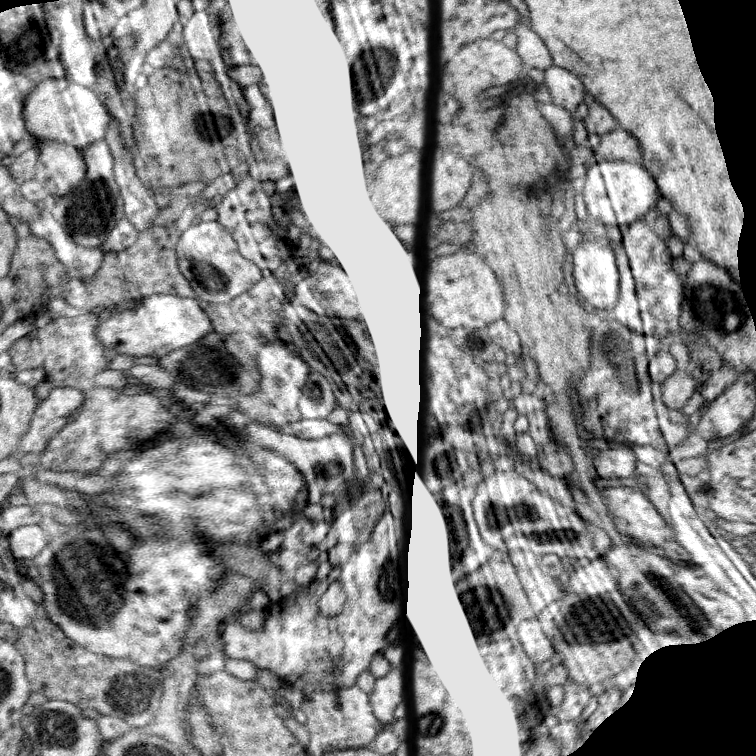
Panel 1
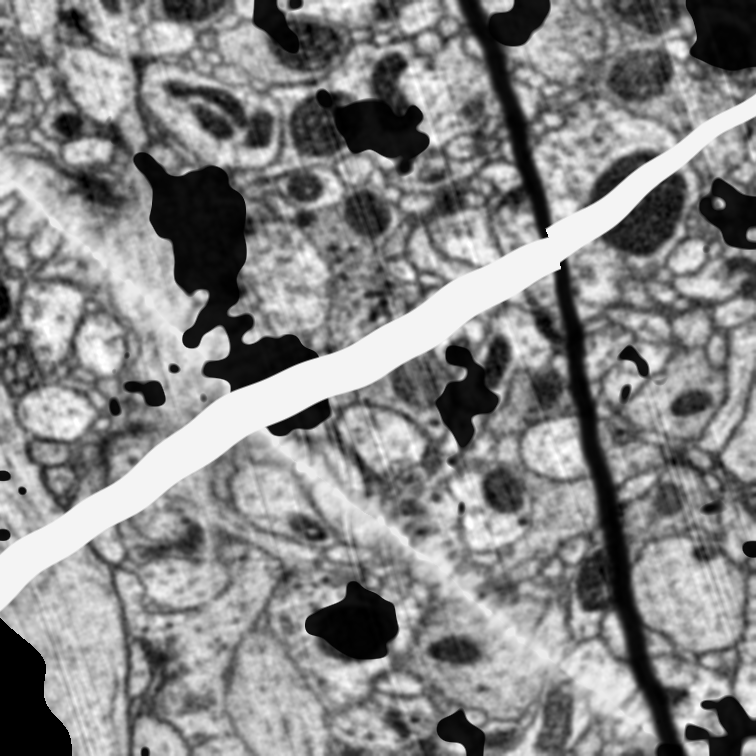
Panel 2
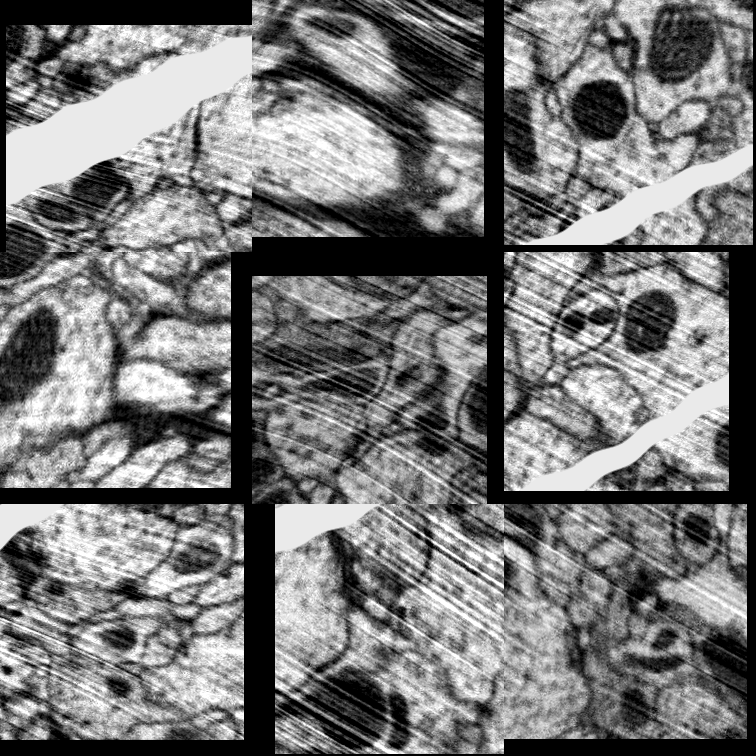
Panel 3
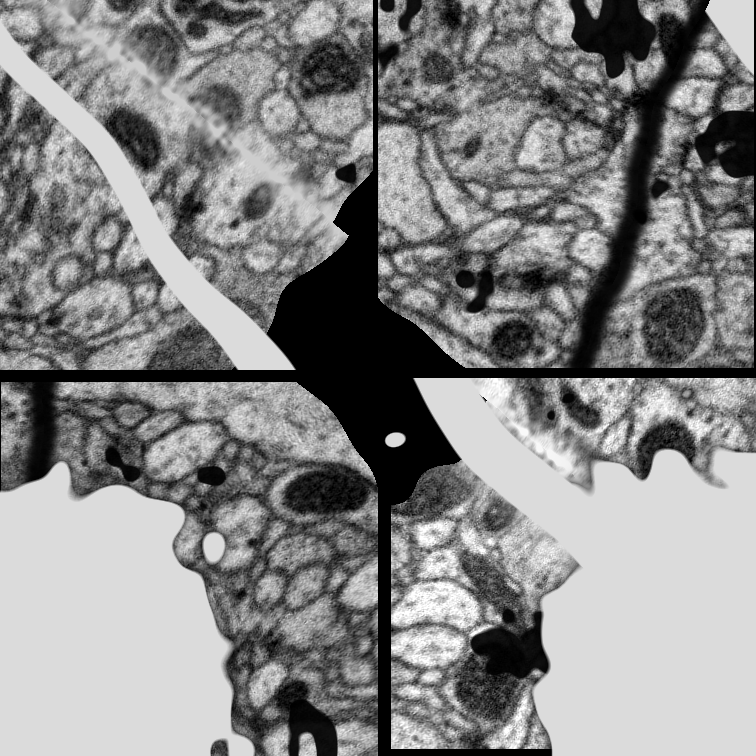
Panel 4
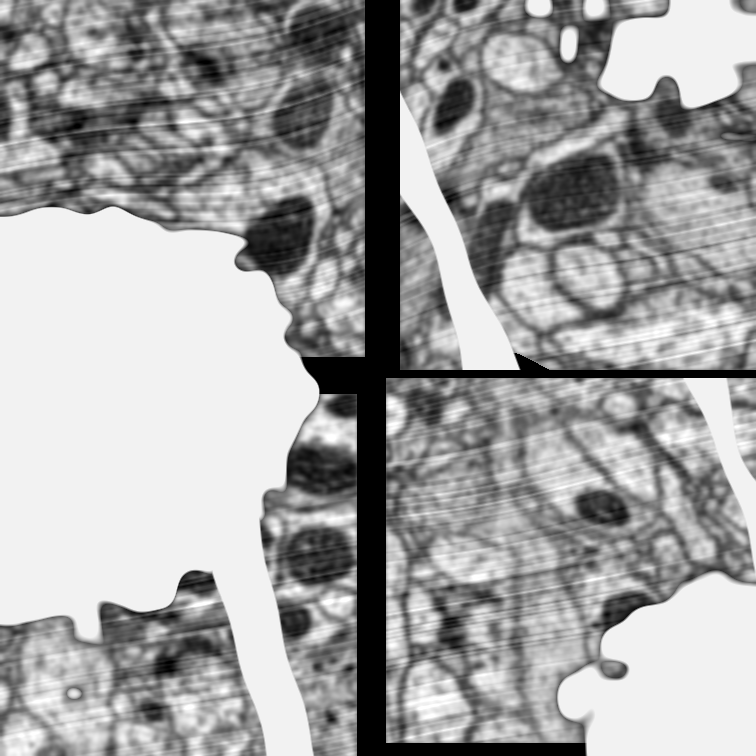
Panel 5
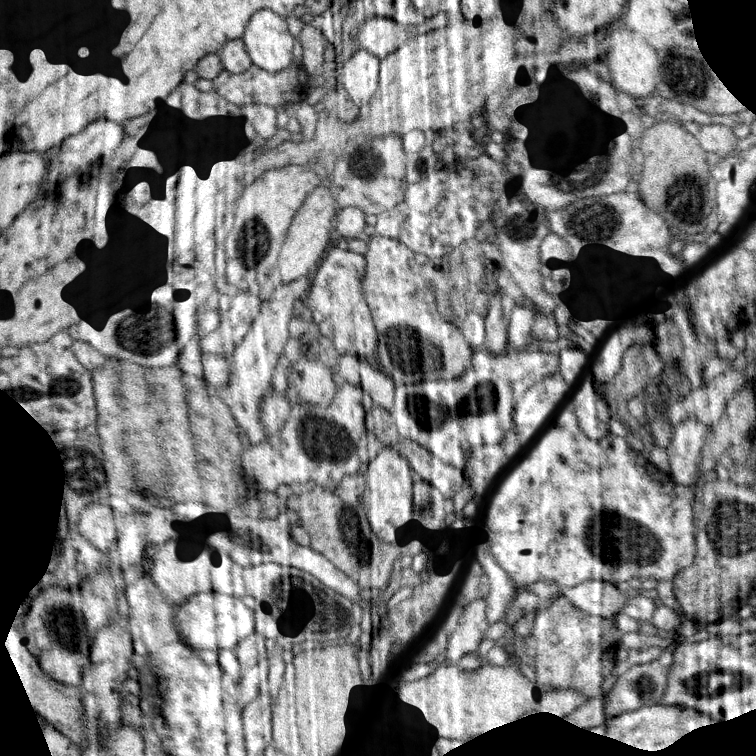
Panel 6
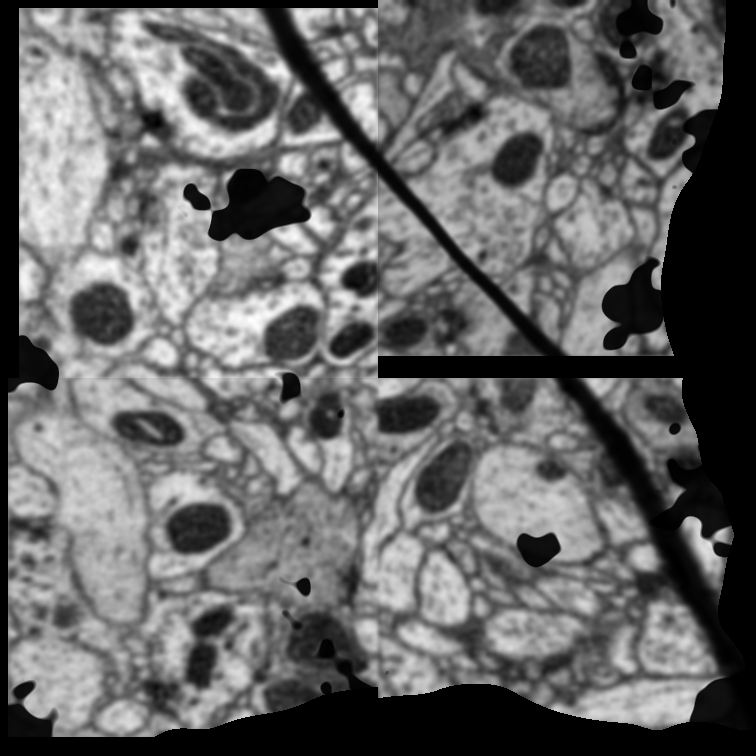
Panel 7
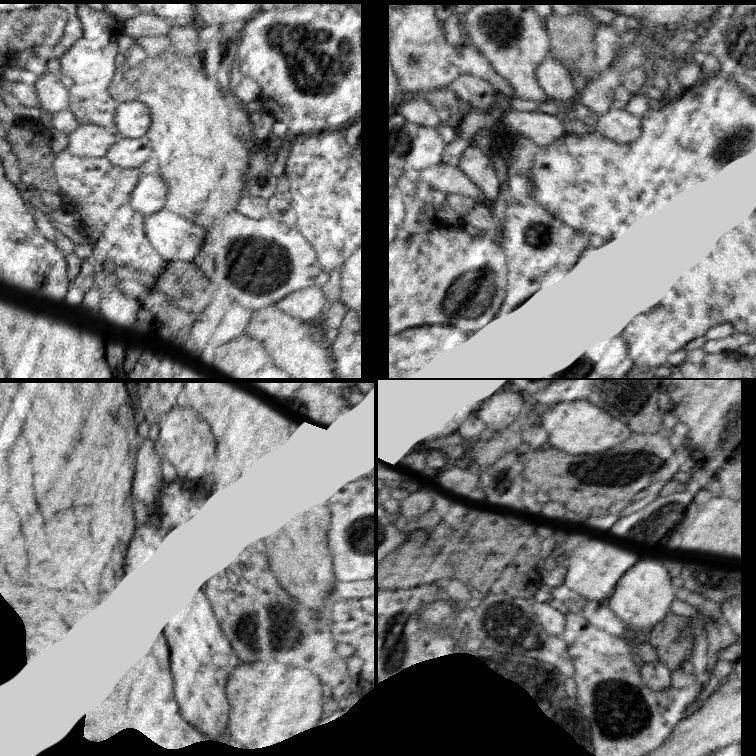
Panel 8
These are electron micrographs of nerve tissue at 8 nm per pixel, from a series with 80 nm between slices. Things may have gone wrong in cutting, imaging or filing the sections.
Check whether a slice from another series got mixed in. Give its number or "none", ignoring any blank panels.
3

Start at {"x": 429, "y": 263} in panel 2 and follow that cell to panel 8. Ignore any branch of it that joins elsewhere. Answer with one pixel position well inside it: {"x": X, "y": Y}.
{"x": 451, "y": 180}

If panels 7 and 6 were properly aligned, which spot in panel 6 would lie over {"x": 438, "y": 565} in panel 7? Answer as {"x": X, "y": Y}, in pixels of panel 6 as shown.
{"x": 232, "y": 618}

